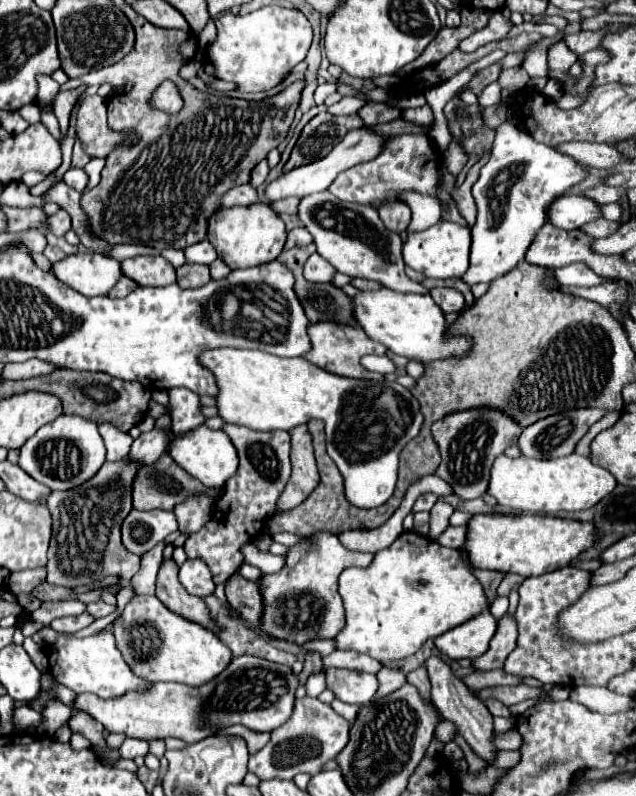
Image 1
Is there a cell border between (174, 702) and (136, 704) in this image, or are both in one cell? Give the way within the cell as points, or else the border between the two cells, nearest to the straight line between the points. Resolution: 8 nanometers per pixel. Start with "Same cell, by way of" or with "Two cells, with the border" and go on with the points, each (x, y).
Same cell, by way of (155, 711)

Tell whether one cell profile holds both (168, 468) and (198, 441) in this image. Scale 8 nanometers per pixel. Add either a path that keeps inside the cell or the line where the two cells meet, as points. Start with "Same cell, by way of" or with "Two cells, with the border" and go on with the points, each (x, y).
Two cells, with the border (168, 451), (174, 458), (174, 461), (192, 477), (198, 479), (204, 487), (222, 489)

